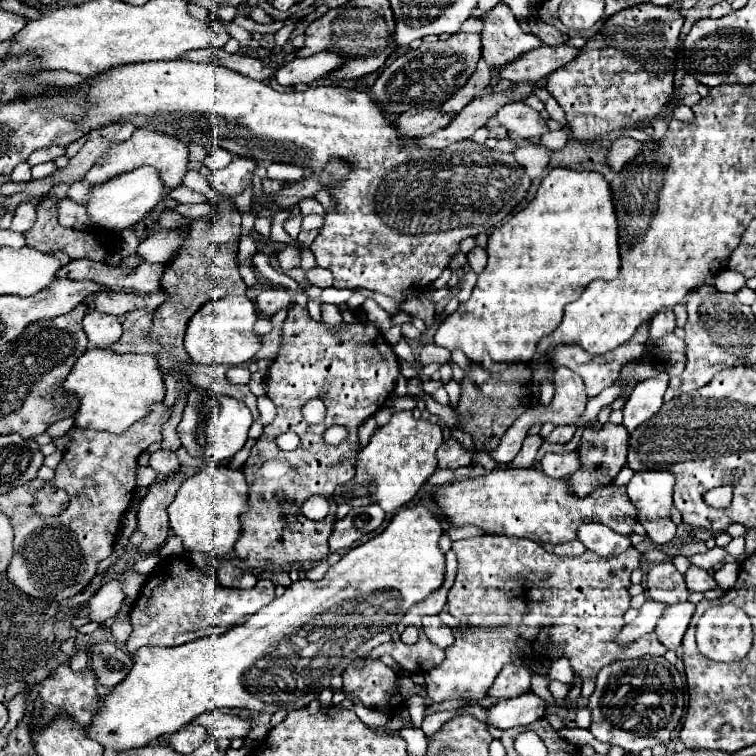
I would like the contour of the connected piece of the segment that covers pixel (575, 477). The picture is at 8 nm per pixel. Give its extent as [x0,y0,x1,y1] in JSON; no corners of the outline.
[565,421,629,495]

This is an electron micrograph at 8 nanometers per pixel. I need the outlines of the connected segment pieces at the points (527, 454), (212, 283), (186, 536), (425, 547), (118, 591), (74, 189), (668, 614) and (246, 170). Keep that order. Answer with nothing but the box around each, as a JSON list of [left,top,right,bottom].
[[507,435,543,467],[149,201,245,451],[169,465,249,559],[85,505,445,751],[87,579,125,623],[67,181,89,205],[655,601,695,651],[211,157,257,197]]

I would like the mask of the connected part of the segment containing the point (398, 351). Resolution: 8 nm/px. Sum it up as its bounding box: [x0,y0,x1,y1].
[393,338,417,368]

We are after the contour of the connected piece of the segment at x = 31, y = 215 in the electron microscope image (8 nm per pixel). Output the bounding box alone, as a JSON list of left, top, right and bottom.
[11,203,37,233]

